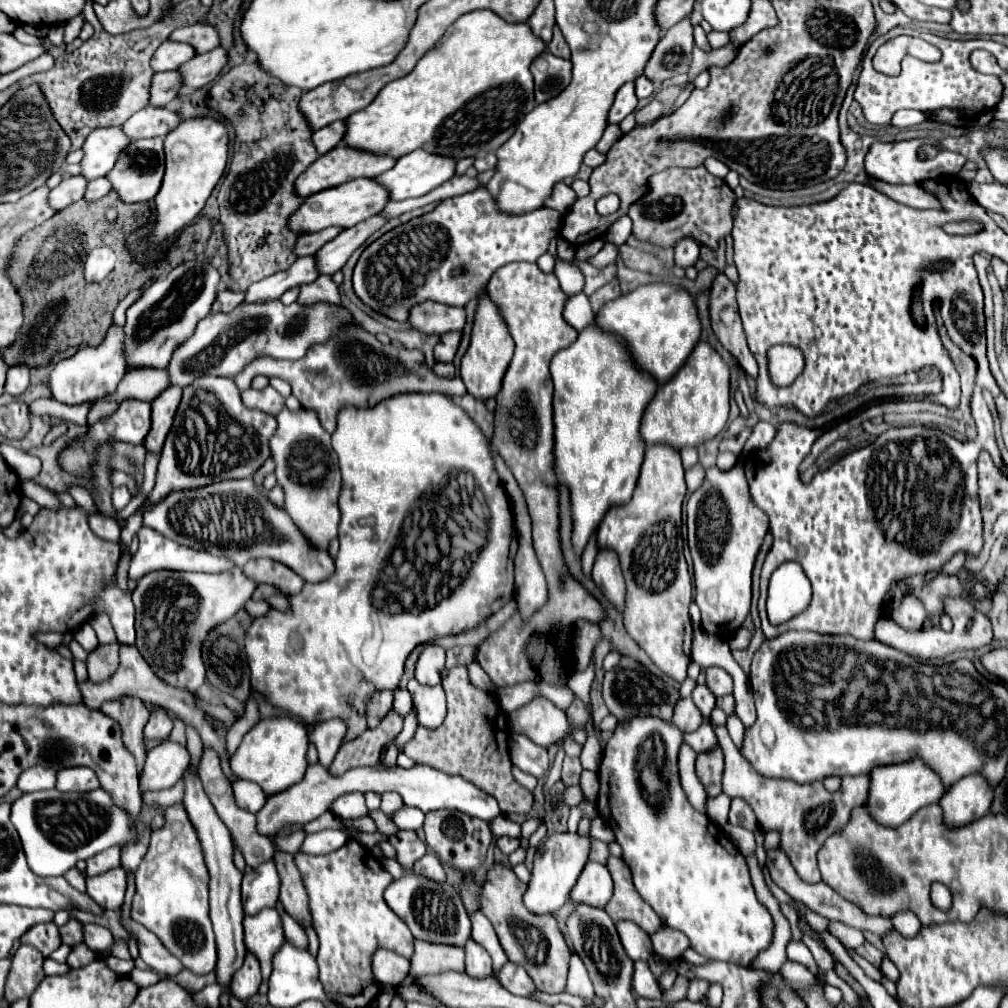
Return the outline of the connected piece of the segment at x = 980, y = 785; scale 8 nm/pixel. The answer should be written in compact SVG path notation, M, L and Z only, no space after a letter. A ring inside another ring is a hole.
M978 774L964 776L940 798L946 828L966 826L990 812L992 788Z

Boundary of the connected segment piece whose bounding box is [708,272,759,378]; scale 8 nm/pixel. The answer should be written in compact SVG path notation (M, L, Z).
M720 272L710 286L708 310L710 310L712 330L718 336L720 344L740 362L744 372L753 378L757 378L758 364L754 354L748 348L734 294L736 294L734 284L728 280L726 274Z

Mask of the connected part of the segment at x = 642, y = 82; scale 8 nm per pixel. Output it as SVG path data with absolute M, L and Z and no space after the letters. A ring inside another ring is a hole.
M646 76L636 78L636 96L638 98L648 98L654 94L654 82L648 80Z

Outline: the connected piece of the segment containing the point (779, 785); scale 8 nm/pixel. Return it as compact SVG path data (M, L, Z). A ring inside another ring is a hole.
M714 726L716 736L720 740L720 748L726 756L726 768L722 778L722 792L730 798L742 798L750 804L758 818L758 826L762 832L778 832L780 834L780 848L790 858L798 876L808 882L820 882L820 870L816 864L816 854L832 834L840 832L852 814L852 808L862 806L866 802L866 788L868 788L868 774L862 776L846 776L842 778L842 786L838 792L828 792L822 782L812 784L796 784L792 780L776 780L764 778L750 764L740 756L736 750L726 726Z

